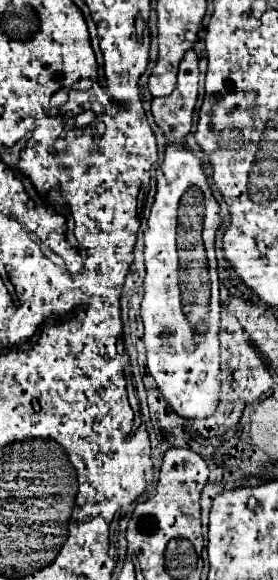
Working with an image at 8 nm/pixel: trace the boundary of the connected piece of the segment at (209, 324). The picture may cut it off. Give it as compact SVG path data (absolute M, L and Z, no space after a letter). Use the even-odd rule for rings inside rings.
M188 49L184 59L180 61L180 67L178 67L178 87L174 89L172 95L168 97L154 97L152 99L152 115L154 115L154 121L156 125L164 131L166 135L166 151L164 151L164 161L162 165L158 167L156 171L156 181L158 181L158 191L156 191L156 199L154 199L154 205L152 205L152 211L150 211L150 217L148 217L148 229L144 231L144 241L146 241L146 249L144 249L144 257L146 257L146 279L144 279L144 299L142 299L142 321L144 321L144 343L146 343L146 349L148 349L148 369L152 373L152 377L156 379L158 383L158 389L162 393L162 397L172 405L172 409L186 417L186 419L204 419L204 417L210 417L214 413L214 407L218 403L218 393L220 393L220 343L218 343L218 329L220 329L220 299L218 299L218 263L216 263L216 233L222 225L222 215L220 215L220 207L212 195L212 189L208 185L208 177L206 177L206 171L204 171L204 163L184 147L184 139L186 135L190 133L192 129L192 115L194 115L194 107L196 107L196 99L198 99L198 57L194 53L194 49ZM192 189L198 189L202 191L202 197L200 195L192 195L190 191Z

